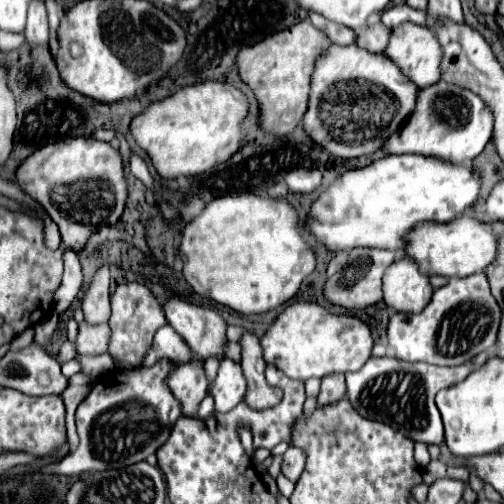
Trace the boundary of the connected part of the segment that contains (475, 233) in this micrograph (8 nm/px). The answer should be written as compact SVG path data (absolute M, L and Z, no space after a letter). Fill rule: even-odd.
M458 216L456 220L438 224L438 222L424 222L416 224L408 236L404 236L402 246L404 256L416 260L420 272L424 276L470 276L476 272L484 272L488 264L492 264L496 256L496 236L492 228L476 218Z

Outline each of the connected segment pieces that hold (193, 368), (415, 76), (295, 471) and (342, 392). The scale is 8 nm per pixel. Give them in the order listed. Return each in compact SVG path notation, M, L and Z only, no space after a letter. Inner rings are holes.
M198 358L188 364L178 362L178 368L168 376L168 384L174 396L180 400L182 416L194 418L198 414L200 402L206 396L206 386L208 386L202 362Z
M404 22L398 28L392 28L390 32L390 42L384 50L384 54L402 70L406 78L410 78L418 88L432 86L440 80L440 60L442 60L442 50L438 44L436 34L428 26L416 26L412 22Z
M290 446L288 452L284 454L284 464L282 464L282 472L286 478L290 478L292 482L296 482L304 470L306 464L306 454L302 448Z
M332 374L322 380L320 396L318 396L318 406L328 406L340 402L340 398L346 396L346 382L344 374Z

